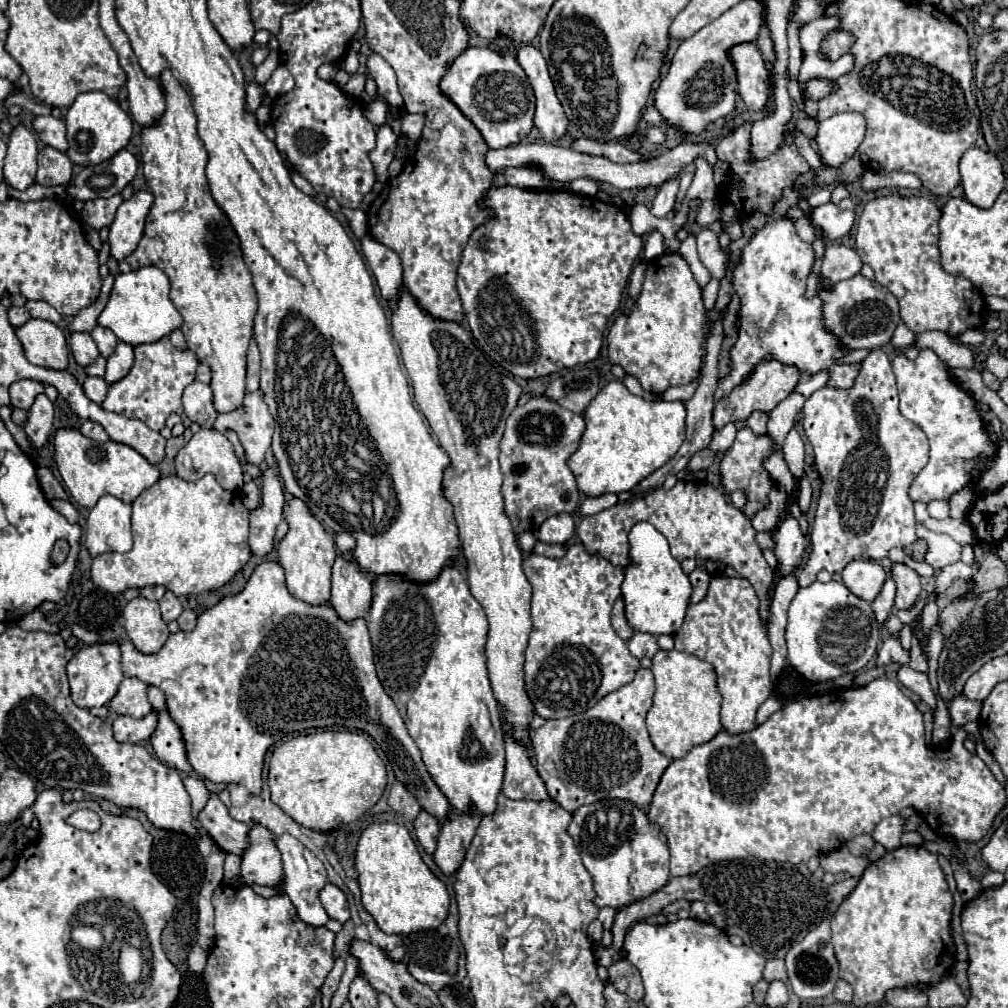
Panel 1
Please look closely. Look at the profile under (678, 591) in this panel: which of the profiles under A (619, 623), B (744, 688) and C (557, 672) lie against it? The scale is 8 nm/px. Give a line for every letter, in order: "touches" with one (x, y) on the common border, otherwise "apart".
A: touches (625, 615)
B: touches (682, 622)
C: touches (622, 584)

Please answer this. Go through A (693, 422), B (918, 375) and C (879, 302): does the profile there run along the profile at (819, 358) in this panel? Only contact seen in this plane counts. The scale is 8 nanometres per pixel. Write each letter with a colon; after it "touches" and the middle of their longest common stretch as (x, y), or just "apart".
A: touches (716, 388)
B: apart
C: touches (827, 328)

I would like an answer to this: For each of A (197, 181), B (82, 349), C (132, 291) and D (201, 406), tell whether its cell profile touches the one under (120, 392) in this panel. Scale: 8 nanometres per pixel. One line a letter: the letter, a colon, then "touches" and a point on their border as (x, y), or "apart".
A: touches (194, 353)
B: apart
C: touches (151, 341)
D: touches (182, 394)

